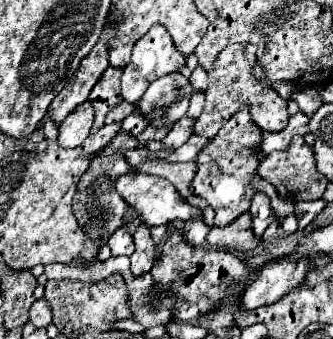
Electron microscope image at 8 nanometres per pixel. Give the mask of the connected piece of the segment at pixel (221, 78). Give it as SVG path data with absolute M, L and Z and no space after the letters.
M229 45L221 51L215 61L215 69L209 71L209 87L205 91L205 109L195 121L197 135L217 135L217 131L243 107L251 107L251 119L263 131L277 133L287 127L289 113L287 101L279 97L279 93L271 87L261 85L253 75L253 63L257 59L255 45Z

